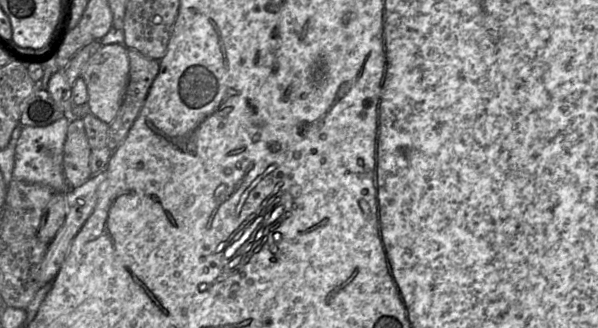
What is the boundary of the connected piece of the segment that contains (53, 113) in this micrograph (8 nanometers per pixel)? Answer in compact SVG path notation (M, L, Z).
M37 85L36 90L22 103L20 124L22 126L44 127L61 119L66 114L46 89Z

